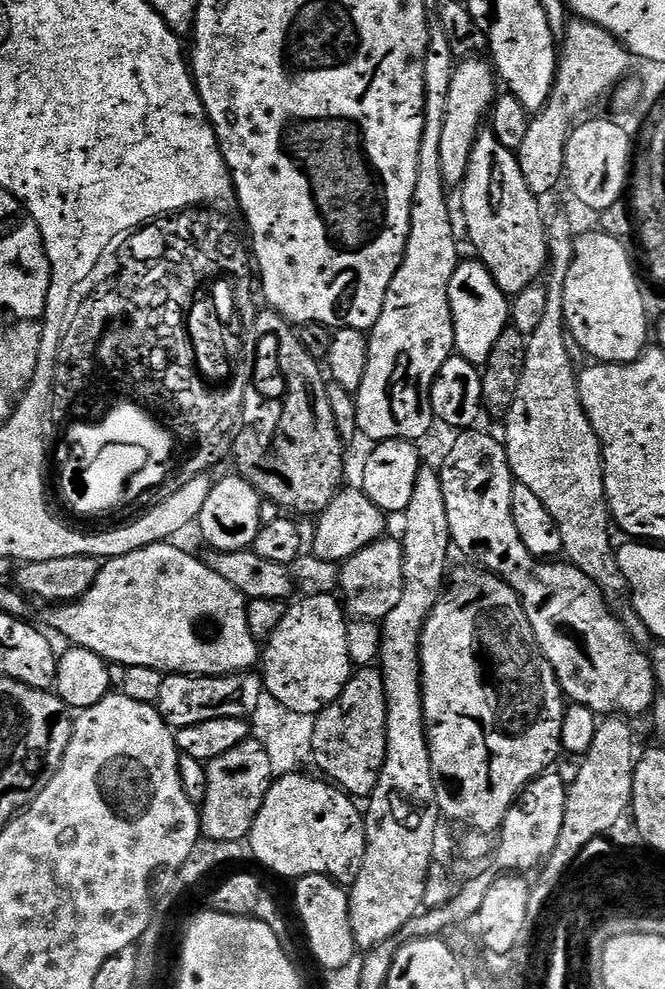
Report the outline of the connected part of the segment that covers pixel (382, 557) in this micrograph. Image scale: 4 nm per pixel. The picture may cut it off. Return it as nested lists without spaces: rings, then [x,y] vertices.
[[[381,538],[358,550],[338,568],[338,592],[342,604],[353,617],[382,622],[398,601],[404,589],[404,546],[399,539]]]

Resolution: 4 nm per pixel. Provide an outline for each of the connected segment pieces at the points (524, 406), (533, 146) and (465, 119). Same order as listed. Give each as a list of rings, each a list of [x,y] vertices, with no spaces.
[[[557,212],[552,218],[549,217],[545,232],[549,261],[544,278],[547,290],[546,309],[538,326],[527,337],[526,363],[523,367],[522,380],[514,402],[506,413],[506,432],[504,436],[502,435],[502,442],[507,450],[508,465],[511,468],[513,479],[529,487],[545,503],[546,510],[550,511],[550,516],[558,523],[559,533],[562,534],[563,553],[569,563],[582,570],[605,593],[611,595],[625,593],[628,583],[621,568],[617,565],[614,543],[612,544],[610,540],[612,520],[605,498],[603,452],[597,432],[581,404],[578,374],[576,369],[574,370],[568,350],[570,342],[564,322],[566,276],[573,262],[575,236],[563,212]]]
[[[579,18],[569,23],[565,40],[558,48],[556,81],[552,93],[543,110],[529,119],[526,138],[518,153],[526,186],[537,198],[544,198],[547,192],[554,191],[565,179],[566,146],[578,120],[576,112],[594,107],[608,91],[609,95],[617,85],[629,79],[631,72],[628,71],[632,64],[632,53],[618,38],[602,30],[602,26]]]
[[[464,58],[457,63],[456,73],[450,82],[450,98],[444,111],[444,125],[442,126],[442,174],[445,185],[460,186],[467,174],[467,164],[470,162],[471,150],[476,137],[489,115],[490,109],[498,95],[498,80],[494,75],[494,68],[487,59],[472,60]]]

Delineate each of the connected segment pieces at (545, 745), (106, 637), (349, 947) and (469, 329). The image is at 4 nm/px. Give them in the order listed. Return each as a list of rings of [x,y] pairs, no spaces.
[[[467,566],[451,573],[450,583],[445,587],[443,596],[428,615],[420,639],[420,683],[424,686],[424,729],[428,731],[428,749],[434,782],[436,783],[436,797],[441,813],[452,820],[457,820],[468,830],[475,830],[485,834],[499,833],[507,812],[515,803],[517,796],[524,791],[532,780],[547,773],[549,769],[561,759],[562,722],[566,711],[566,697],[556,681],[554,670],[550,662],[542,654],[538,642],[534,638],[534,630],[524,613],[524,603],[520,595],[504,580],[499,580],[493,572],[485,572],[479,566]]]
[[[165,542],[146,546],[142,550],[134,550],[125,556],[111,557],[101,567],[94,586],[90,586],[90,590],[86,590],[84,596],[78,600],[61,603],[59,606],[49,607],[47,609],[49,612],[44,616],[45,622],[54,631],[61,632],[69,640],[67,642],[69,645],[90,650],[94,654],[98,654],[103,660],[107,660],[109,664],[123,664],[125,668],[150,666],[165,674],[183,674],[186,676],[229,676],[231,672],[246,672],[255,669],[261,659],[262,648],[250,634],[248,600],[241,592],[234,590],[234,586],[230,586],[230,582],[226,582],[226,578],[222,578],[222,574],[210,570],[201,557],[199,560],[198,557],[191,556],[190,553],[183,552],[182,549],[175,548],[174,545],[175,543]]]
[[[301,876],[296,884],[296,912],[304,923],[304,936],[308,939],[308,948],[312,956],[321,964],[321,969],[337,970],[350,962],[357,955],[354,934],[350,930],[350,910],[348,909],[348,892],[328,876]]]
[[[461,259],[457,263],[448,287],[448,301],[452,311],[452,325],[456,339],[455,351],[464,359],[477,366],[487,364],[498,334],[510,324],[510,300],[494,282],[490,270],[479,259]]]

